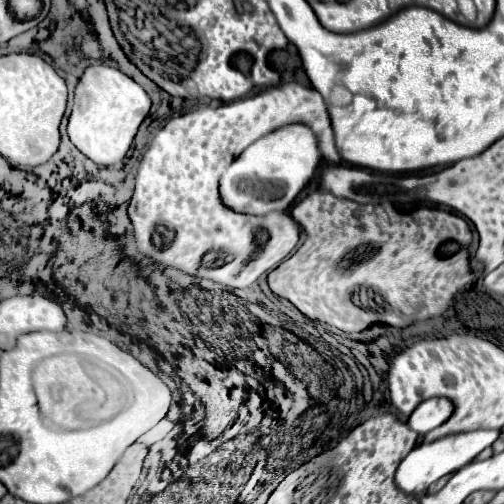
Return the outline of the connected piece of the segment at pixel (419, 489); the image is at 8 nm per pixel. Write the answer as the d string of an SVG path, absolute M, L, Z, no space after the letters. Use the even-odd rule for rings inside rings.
M477 429L477 431L465 431L465 433L453 433L453 435L445 435L441 439L429 441L429 443L421 443L417 447L413 447L397 465L397 471L393 475L395 485L405 491L405 493L413 493L417 499L429 491L429 483L431 479L441 479L441 477L449 477L449 473L459 467L465 459L477 459L477 455L489 447L495 439L497 439L499 431L487 431L487 429Z

